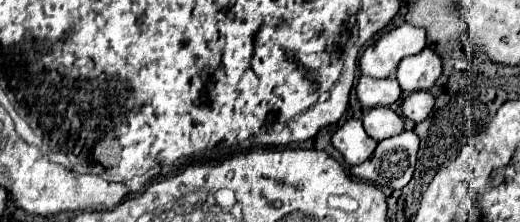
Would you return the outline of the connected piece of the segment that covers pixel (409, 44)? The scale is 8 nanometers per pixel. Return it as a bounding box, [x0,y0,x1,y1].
[359,23,425,79]

